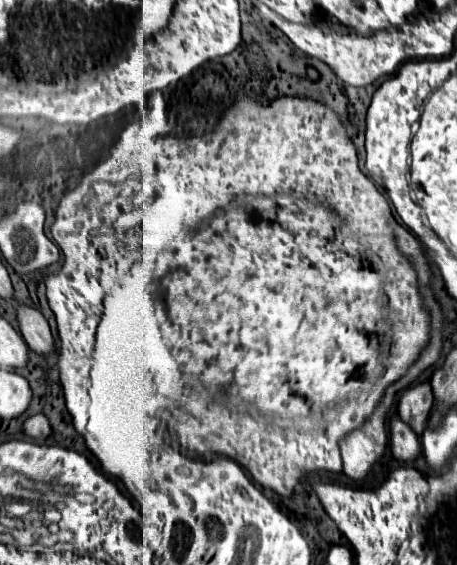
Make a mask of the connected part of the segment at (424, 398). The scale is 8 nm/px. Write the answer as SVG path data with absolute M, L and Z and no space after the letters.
M418 383L402 393L398 401L398 415L402 421L410 423L414 433L420 435L428 423L432 403L434 403L434 395L430 383Z

